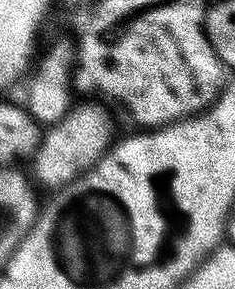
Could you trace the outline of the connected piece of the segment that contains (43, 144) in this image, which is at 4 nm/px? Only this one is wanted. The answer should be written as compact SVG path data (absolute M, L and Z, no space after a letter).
M101 103L85 104L89 105L74 104L54 125L48 126L42 132L37 151L31 158L32 176L52 191L60 191L73 184L81 174L92 169L114 144L113 121L105 110L108 108Z

